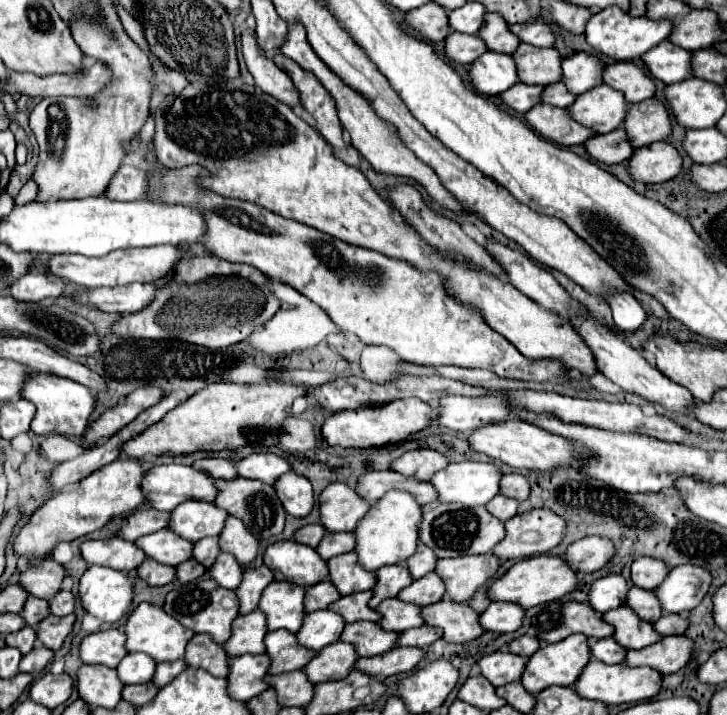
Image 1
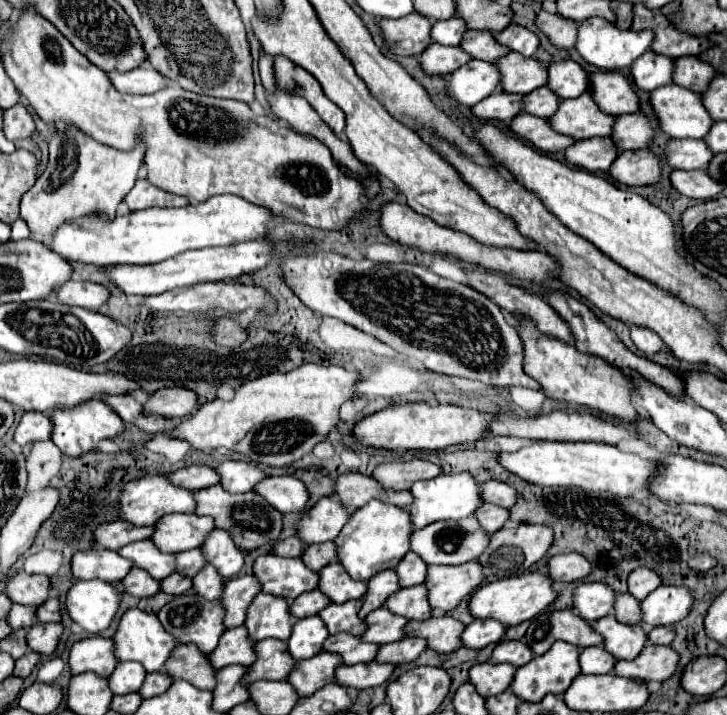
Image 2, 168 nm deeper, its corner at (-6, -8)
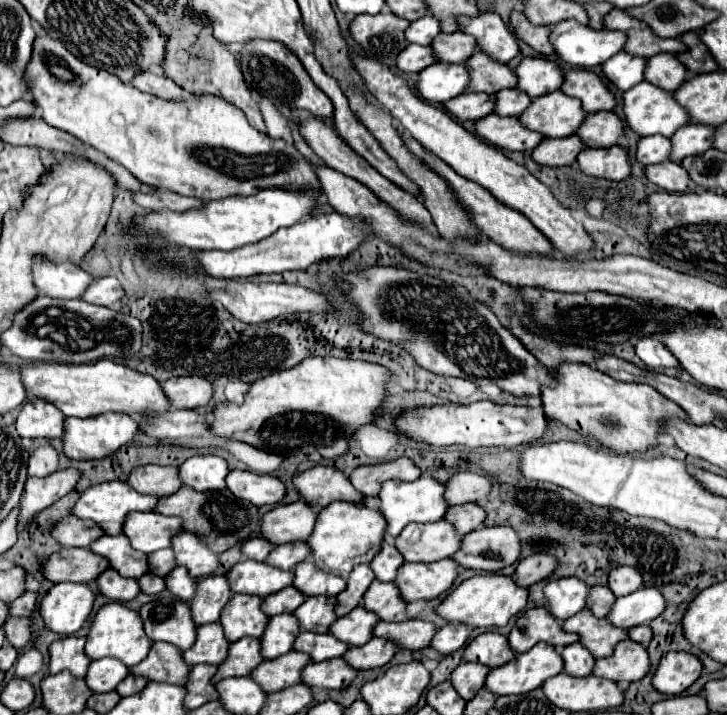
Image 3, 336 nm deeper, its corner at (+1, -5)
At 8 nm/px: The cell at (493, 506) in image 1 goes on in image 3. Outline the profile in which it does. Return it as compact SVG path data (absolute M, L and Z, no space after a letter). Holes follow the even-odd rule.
M478 504L450 506L444 516L444 520L448 520L450 524L454 524L454 528L458 528L458 534L468 534L476 530L478 526L482 526L484 518L486 518L486 512Z

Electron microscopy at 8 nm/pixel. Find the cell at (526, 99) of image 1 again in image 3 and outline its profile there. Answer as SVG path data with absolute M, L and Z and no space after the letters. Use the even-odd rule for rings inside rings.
M464 92L462 96L454 96L454 100L448 100L444 108L458 120L480 120L494 110L494 96L492 94L476 94L476 92Z

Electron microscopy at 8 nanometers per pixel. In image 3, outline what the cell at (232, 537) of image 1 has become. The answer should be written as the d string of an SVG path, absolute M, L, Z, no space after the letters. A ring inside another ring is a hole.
M180 532L180 536L174 536L172 546L176 566L188 568L192 578L208 576L218 566L218 556L210 552L194 534Z

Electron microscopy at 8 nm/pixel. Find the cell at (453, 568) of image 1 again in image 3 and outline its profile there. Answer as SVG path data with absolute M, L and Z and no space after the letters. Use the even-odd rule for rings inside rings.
M438 560L432 563L402 564L396 576L396 586L406 602L432 600L442 596L456 580L458 564L454 560Z

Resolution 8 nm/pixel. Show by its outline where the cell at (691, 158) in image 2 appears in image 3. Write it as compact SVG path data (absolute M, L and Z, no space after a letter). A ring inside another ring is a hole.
M646 136L636 144L636 160L644 166L658 164L668 160L670 156L670 140L664 136Z

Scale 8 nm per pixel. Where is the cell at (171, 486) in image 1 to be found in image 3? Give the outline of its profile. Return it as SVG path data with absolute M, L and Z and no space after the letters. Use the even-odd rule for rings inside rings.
M114 480L114 482L104 482L104 484L96 484L96 486L86 488L82 492L82 496L78 498L78 502L74 504L74 508L70 510L70 514L78 516L82 520L92 520L94 524L100 524L104 534L116 536L116 534L122 534L122 522L124 522L128 512L154 510L156 502L158 502L156 496L144 496L144 494L136 492L134 488L130 488L128 484L124 484L120 480Z

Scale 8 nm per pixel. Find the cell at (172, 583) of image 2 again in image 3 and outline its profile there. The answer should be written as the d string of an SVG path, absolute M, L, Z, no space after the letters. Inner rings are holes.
M150 572L146 576L138 578L138 586L140 586L140 592L144 592L144 594L160 594L166 588L164 580L160 576L150 574Z

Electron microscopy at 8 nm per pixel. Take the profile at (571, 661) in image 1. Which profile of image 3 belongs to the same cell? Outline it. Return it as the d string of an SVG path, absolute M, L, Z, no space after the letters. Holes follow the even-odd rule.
M536 644L534 648L524 654L518 654L504 666L490 670L484 688L496 696L526 694L560 672L562 658L556 648L548 644Z

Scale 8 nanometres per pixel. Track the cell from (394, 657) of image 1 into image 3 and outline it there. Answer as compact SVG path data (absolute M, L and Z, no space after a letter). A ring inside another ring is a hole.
M342 658L310 664L302 672L302 684L310 688L324 688L324 690L342 690L348 688L350 682L354 680L356 670L350 668Z

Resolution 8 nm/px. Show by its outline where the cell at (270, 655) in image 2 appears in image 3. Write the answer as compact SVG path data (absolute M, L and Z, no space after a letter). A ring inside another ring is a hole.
M242 638L230 644L226 660L218 666L218 672L214 674L214 682L230 676L248 676L260 662L260 642L256 638Z

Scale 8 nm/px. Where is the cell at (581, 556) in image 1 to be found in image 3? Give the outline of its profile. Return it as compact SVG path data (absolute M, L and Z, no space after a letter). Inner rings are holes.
M532 554L524 560L518 562L516 566L516 582L520 586L532 586L534 582L540 582L540 580L546 580L554 568L556 568L556 558L550 556L550 554Z

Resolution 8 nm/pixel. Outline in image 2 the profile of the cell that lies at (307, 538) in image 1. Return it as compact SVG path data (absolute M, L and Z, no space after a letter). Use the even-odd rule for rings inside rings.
M293 535L293 537L285 539L285 541L279 541L273 547L273 553L281 555L281 557L301 557L303 551L305 551L305 543L297 535Z

